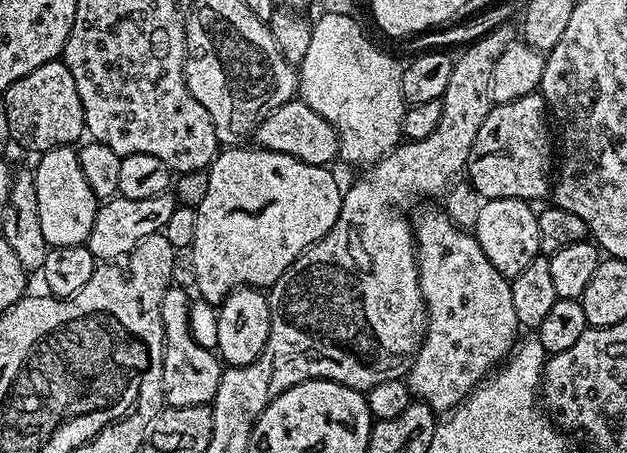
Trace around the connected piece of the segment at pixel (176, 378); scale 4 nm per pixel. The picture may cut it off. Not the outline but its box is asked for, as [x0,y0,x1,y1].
[162,288,222,407]

